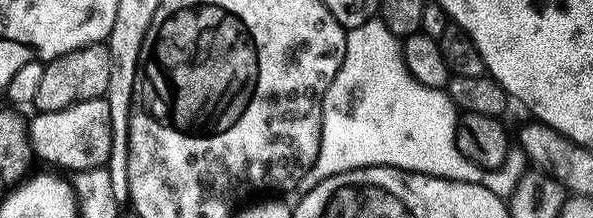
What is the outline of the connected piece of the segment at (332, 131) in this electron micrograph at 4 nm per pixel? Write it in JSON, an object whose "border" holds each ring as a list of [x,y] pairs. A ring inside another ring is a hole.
{"border":[[[374,18],[363,22],[363,26],[355,26],[348,29],[345,38],[345,57],[343,58],[343,66],[339,70],[339,74],[335,74],[335,82],[331,82],[331,86],[325,95],[325,101],[321,103],[321,149],[317,155],[317,160],[313,163],[313,172],[317,180],[326,180],[329,176],[334,176],[340,172],[350,172],[352,168],[403,168],[406,172],[422,172],[428,176],[442,176],[445,180],[462,180],[468,184],[481,184],[487,190],[491,190],[491,194],[502,198],[512,196],[515,186],[519,182],[519,178],[527,170],[527,157],[520,147],[510,147],[505,163],[500,168],[486,170],[480,168],[475,162],[471,162],[467,158],[463,158],[463,154],[457,149],[457,118],[458,109],[449,98],[448,91],[440,88],[432,88],[431,86],[423,86],[423,82],[415,79],[405,65],[405,55],[402,52],[402,41],[395,34],[391,34],[391,30],[387,30],[387,26],[379,18]]]}

